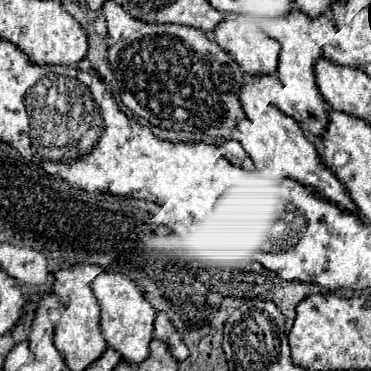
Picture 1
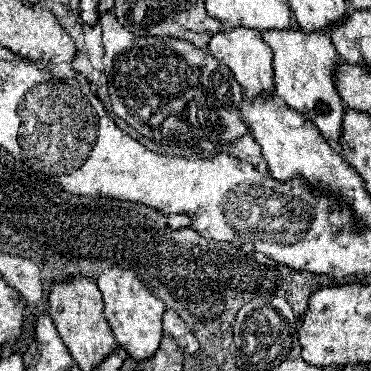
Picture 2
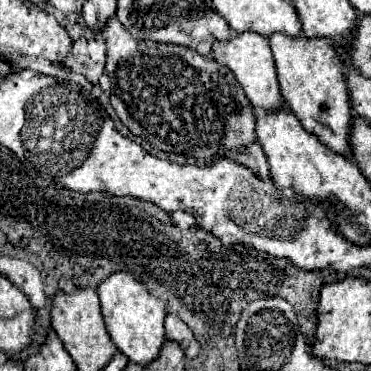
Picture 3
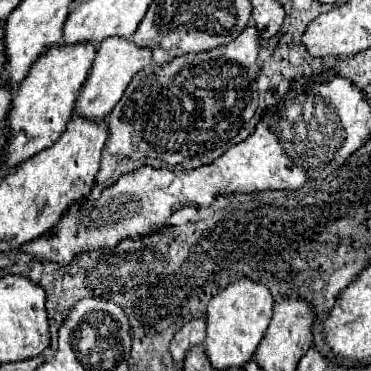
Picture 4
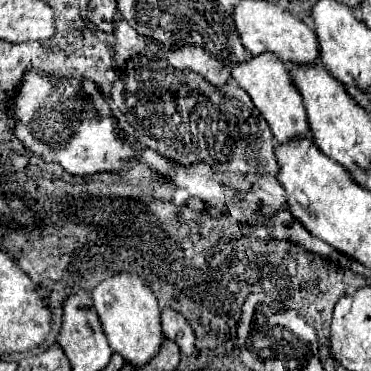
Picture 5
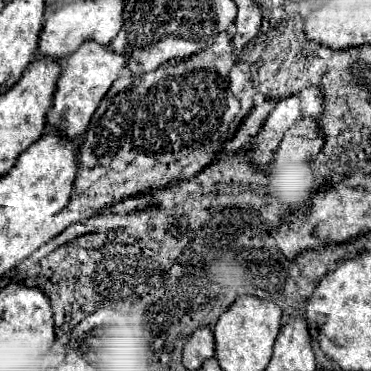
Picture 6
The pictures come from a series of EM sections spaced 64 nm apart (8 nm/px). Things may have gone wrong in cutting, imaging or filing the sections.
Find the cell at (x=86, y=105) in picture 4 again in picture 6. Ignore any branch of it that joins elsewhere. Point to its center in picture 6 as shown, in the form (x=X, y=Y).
(x=87, y=76)

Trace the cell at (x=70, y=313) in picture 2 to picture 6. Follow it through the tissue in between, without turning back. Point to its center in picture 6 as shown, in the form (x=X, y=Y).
(x=292, y=367)

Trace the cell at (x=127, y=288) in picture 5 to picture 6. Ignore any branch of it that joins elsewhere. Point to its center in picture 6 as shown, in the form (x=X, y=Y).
(x=245, y=336)

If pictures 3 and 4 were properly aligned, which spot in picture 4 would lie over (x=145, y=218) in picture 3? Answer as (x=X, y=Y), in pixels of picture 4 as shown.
(x=225, y=218)

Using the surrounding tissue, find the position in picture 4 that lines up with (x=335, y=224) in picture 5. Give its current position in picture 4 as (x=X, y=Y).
(x=40, y=212)

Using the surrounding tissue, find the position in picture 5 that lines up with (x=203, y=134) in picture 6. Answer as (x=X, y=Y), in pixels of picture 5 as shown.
(x=151, y=125)

